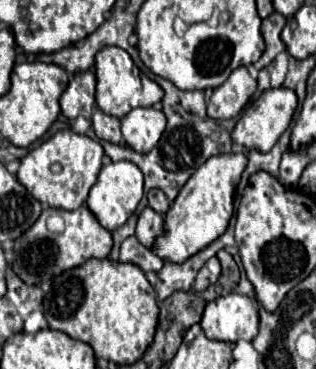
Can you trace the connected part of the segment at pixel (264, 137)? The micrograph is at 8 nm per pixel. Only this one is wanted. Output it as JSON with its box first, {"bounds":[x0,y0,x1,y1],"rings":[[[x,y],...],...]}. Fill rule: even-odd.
{"bounds":[231,86,297,152],"rings":[[[281,86],[281,88],[265,90],[255,102],[249,104],[245,114],[233,128],[233,132],[231,132],[233,142],[237,142],[239,146],[245,146],[245,148],[257,148],[259,152],[269,152],[273,148],[273,144],[279,140],[279,136],[291,124],[295,108],[297,108],[297,94],[291,88]]]}

